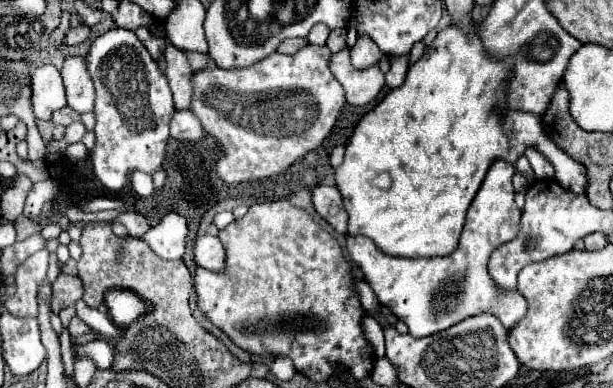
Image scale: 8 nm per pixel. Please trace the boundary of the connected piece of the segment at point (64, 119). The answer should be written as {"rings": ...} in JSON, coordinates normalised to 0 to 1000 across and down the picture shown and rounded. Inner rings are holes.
{"rings":[[[114,276],[95,281],[95,286],[88,291],[88,302],[85,302],[85,317],[88,317],[88,322],[101,322],[101,327],[108,327],[108,322],[114,322],[114,317],[121,317],[121,312],[131,312],[131,291],[124,291],[124,286],[114,281]]]}

